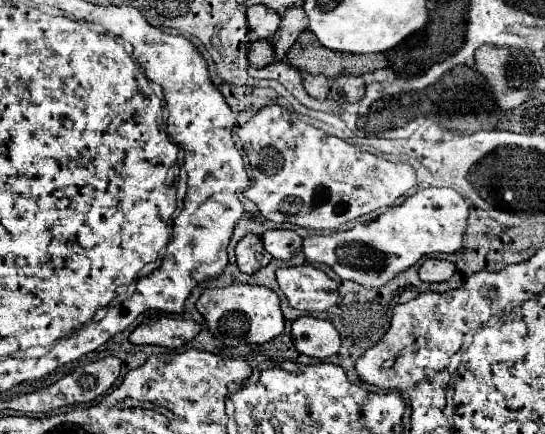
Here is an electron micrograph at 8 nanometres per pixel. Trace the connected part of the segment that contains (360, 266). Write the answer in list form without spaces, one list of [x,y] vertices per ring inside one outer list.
[[[426,188],[408,196],[400,206],[392,206],[374,222],[356,228],[356,232],[314,234],[304,238],[304,254],[308,260],[336,268],[340,278],[352,278],[362,286],[384,286],[398,272],[414,266],[422,256],[446,252],[454,254],[464,246],[470,208],[466,200],[452,188]]]

